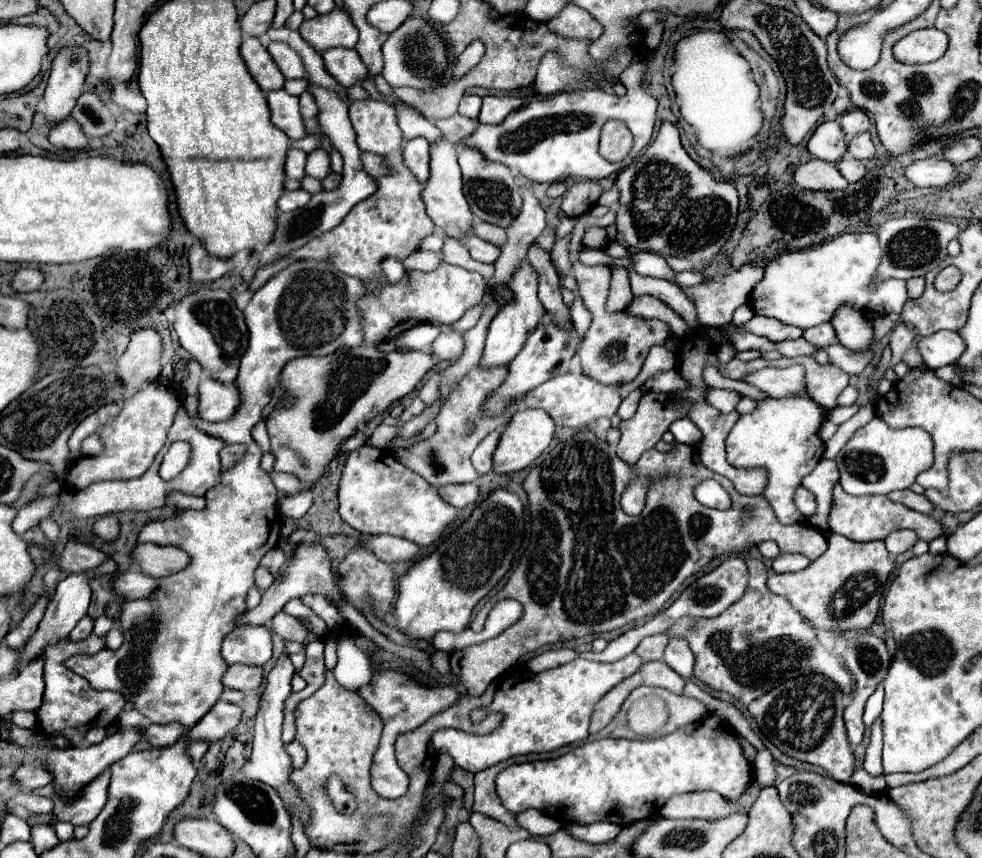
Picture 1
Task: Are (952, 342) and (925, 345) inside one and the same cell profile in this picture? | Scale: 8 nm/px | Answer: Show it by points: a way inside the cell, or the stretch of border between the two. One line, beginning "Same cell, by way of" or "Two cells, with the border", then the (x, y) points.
Same cell, by way of (938, 345)

